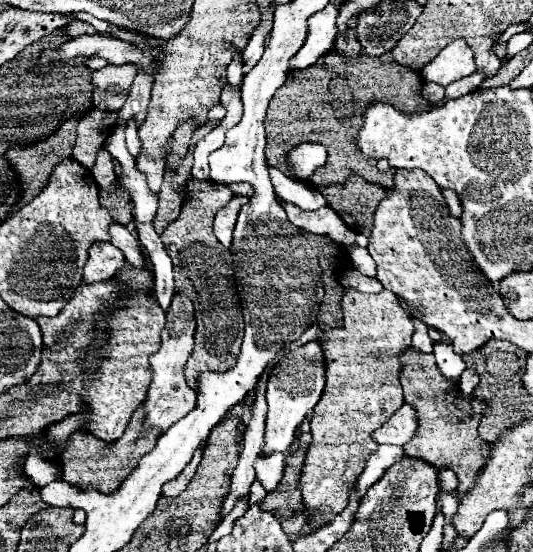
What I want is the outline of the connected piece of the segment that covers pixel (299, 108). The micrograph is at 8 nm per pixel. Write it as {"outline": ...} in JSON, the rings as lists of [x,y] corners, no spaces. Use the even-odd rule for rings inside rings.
{"outline":[[[332,50],[332,52],[326,52],[324,56],[318,58],[316,64],[312,64],[310,68],[306,70],[292,70],[288,72],[288,78],[286,82],[276,90],[276,96],[270,100],[270,106],[268,106],[268,114],[266,114],[266,120],[264,120],[264,126],[266,130],[267,142],[265,148],[265,156],[268,156],[268,164],[270,166],[276,166],[280,168],[286,176],[286,152],[288,148],[292,148],[294,144],[302,142],[302,140],[308,140],[308,142],[320,142],[326,146],[328,150],[328,160],[322,168],[318,168],[312,176],[312,186],[320,188],[320,186],[328,186],[328,184],[338,184],[338,182],[344,182],[348,178],[348,174],[356,172],[360,174],[364,180],[368,182],[374,182],[374,184],[380,184],[384,188],[392,188],[392,174],[394,174],[394,168],[390,168],[388,172],[380,172],[376,168],[376,160],[374,158],[368,158],[368,156],[362,156],[362,152],[356,148],[356,144],[352,142],[352,136],[358,132],[362,120],[360,120],[360,112],[366,104],[370,102],[388,102],[392,104],[396,110],[404,110],[406,114],[414,112],[416,108],[418,110],[430,110],[430,102],[424,100],[420,96],[420,74],[414,72],[414,70],[408,70],[400,64],[396,64],[392,60],[390,54],[384,54],[384,56],[366,56],[366,54],[360,54],[352,60],[352,66],[348,66],[348,58],[346,56],[340,56],[340,52]]]}

